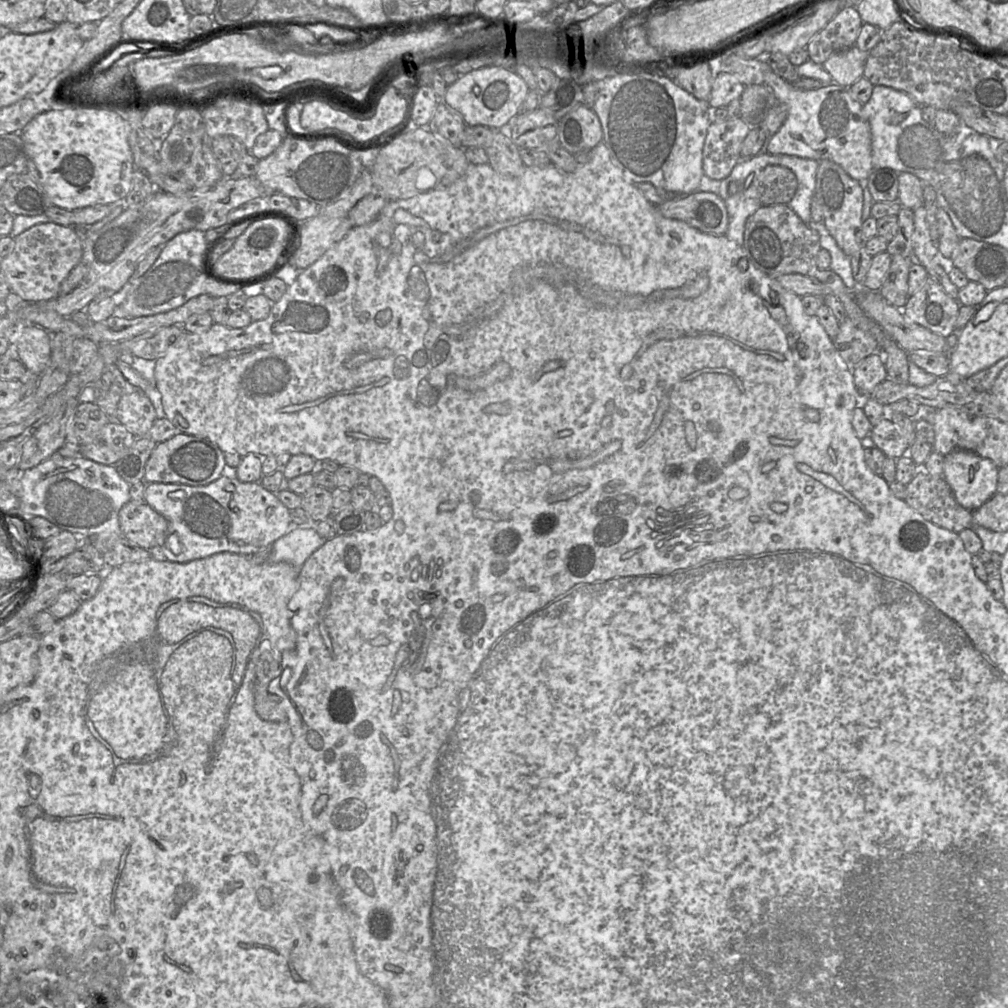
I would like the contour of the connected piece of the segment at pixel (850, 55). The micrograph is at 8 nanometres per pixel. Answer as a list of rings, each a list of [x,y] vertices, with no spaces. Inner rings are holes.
[[[854,45],[833,53],[822,65],[831,75],[834,83],[849,88],[864,77],[868,53]]]

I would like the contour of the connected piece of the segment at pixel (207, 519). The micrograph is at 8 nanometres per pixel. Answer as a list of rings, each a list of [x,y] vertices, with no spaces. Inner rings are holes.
[[[222,475],[203,486],[177,483],[145,483],[144,500],[169,523],[161,550],[170,562],[188,563],[221,552],[248,555],[273,544],[292,527],[290,510],[275,493],[266,490],[259,482],[241,482],[236,477]]]

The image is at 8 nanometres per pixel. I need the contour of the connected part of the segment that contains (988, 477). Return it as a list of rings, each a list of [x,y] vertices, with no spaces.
[[[954,450],[944,456],[943,477],[956,501],[975,511],[995,493],[999,468],[973,452]]]

